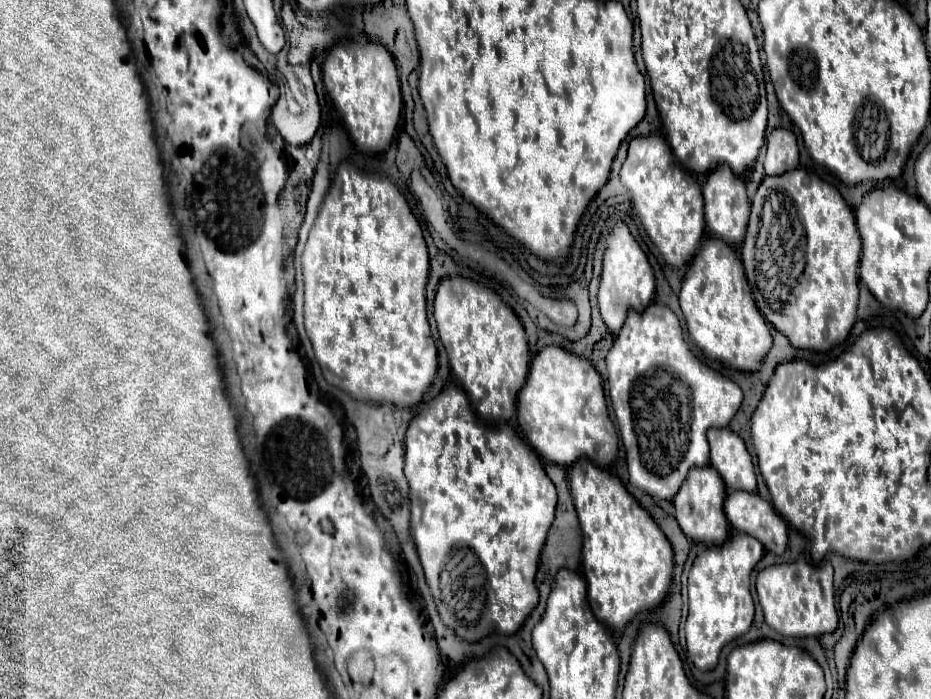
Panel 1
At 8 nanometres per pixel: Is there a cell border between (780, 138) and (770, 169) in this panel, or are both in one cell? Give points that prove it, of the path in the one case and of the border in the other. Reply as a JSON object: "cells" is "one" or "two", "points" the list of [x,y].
{"cells":"one","points":[[771,159]]}

